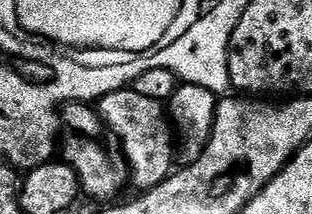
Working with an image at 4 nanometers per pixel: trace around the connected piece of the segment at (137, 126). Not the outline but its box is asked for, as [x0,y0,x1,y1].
[97,86,177,190]

